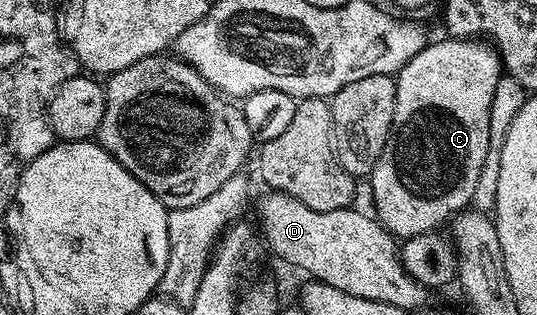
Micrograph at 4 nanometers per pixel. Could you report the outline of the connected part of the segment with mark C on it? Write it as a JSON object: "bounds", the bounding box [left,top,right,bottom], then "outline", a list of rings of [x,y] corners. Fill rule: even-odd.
{"bounds":[368,38,504,238],"outline":[[[445,38],[427,43],[420,54],[413,56],[401,70],[396,73],[396,110],[392,114],[392,126],[388,134],[388,142],[376,162],[376,166],[371,170],[368,183],[370,192],[374,195],[374,208],[376,219],[391,236],[395,238],[405,238],[433,232],[441,229],[442,223],[453,221],[459,212],[467,211],[471,207],[474,195],[476,194],[476,182],[480,179],[480,170],[484,170],[484,158],[488,158],[488,146],[492,143],[490,136],[490,115],[494,112],[494,95],[498,92],[498,79],[503,79],[504,69],[502,58],[494,51],[494,45],[481,39],[460,40],[457,38]]]}

